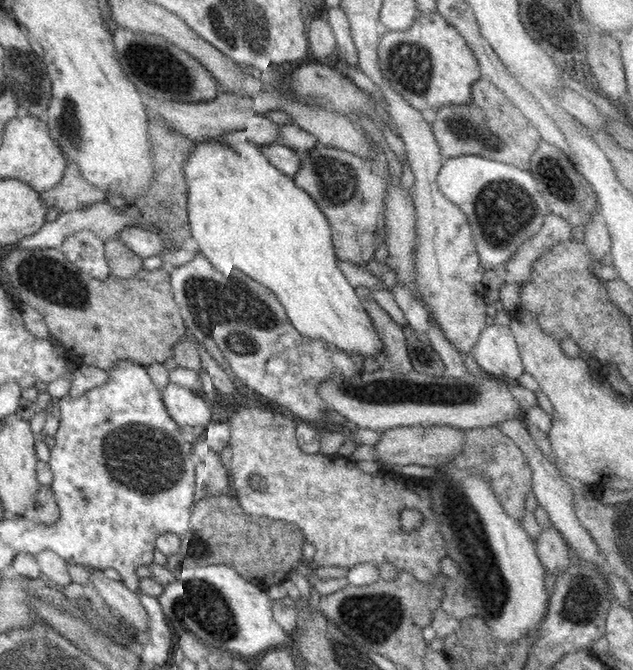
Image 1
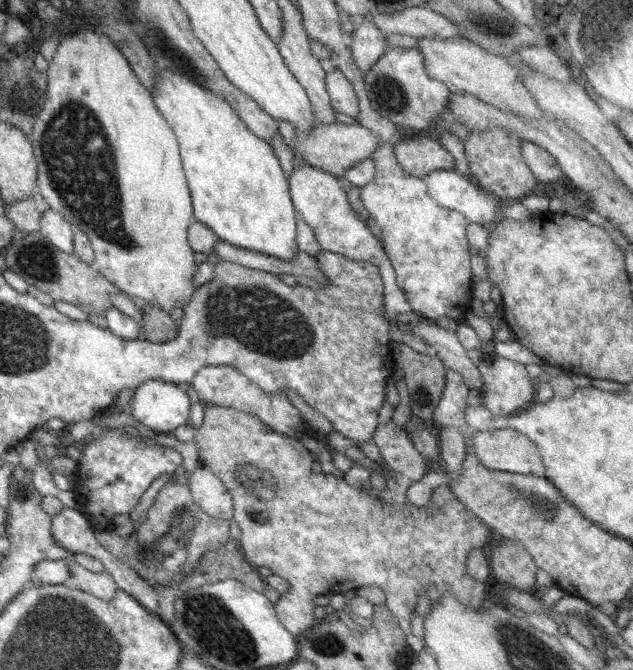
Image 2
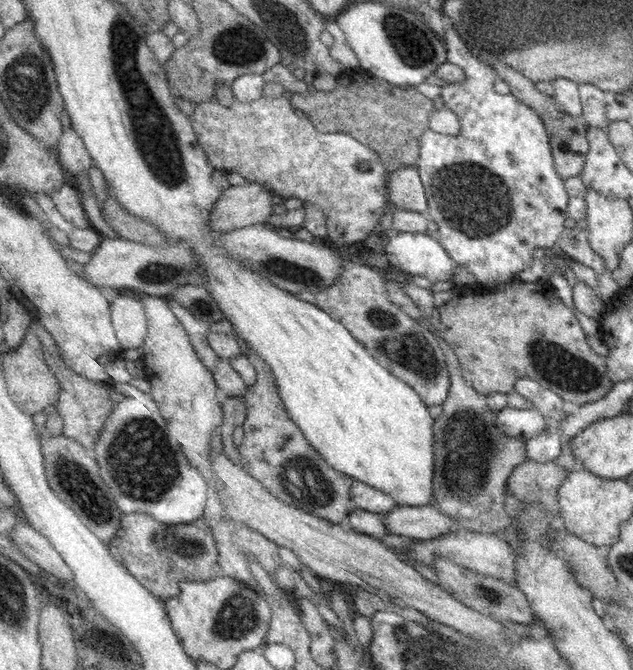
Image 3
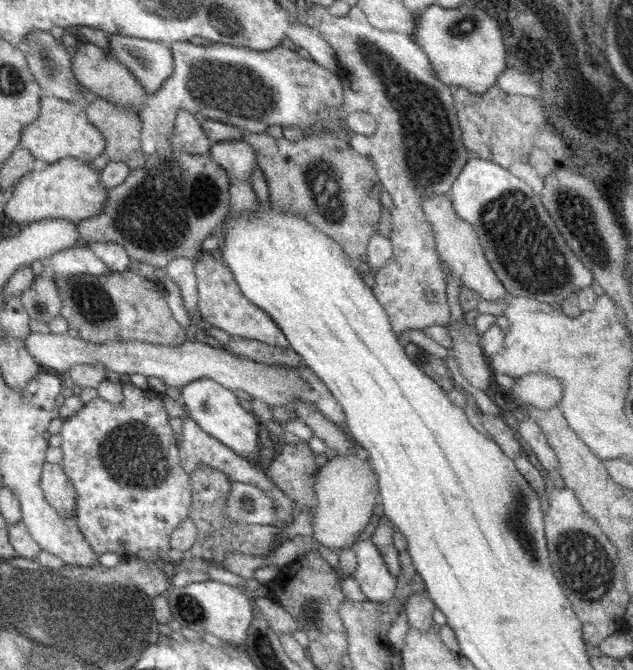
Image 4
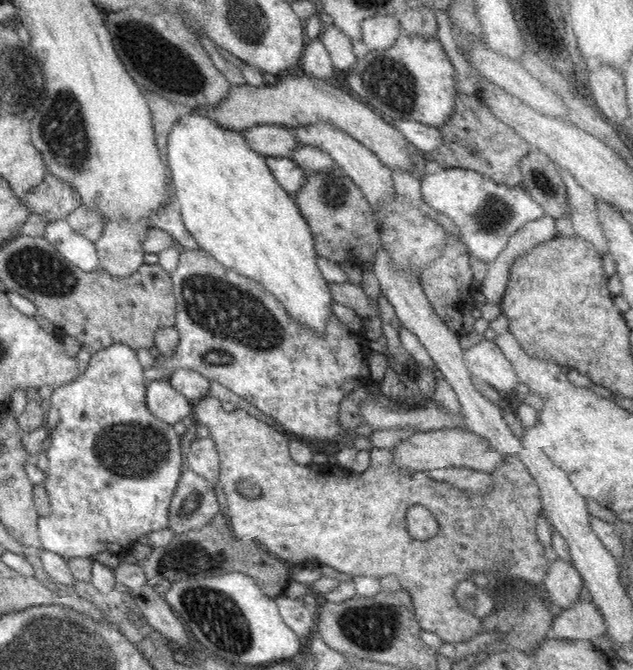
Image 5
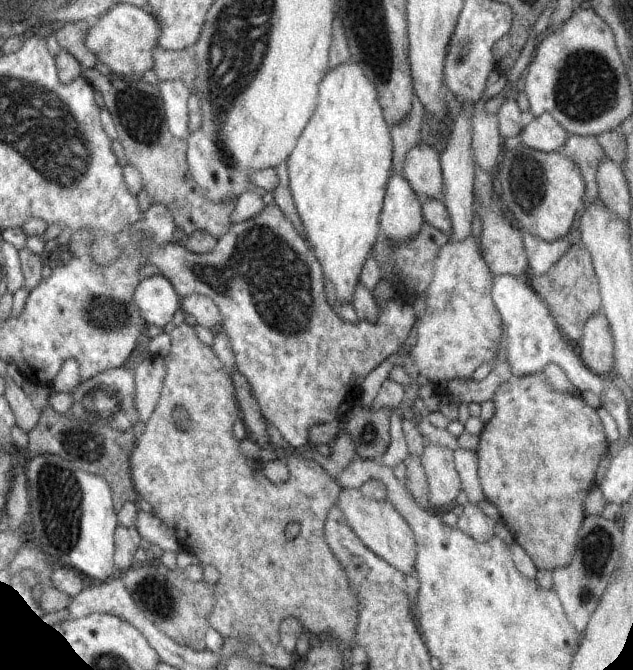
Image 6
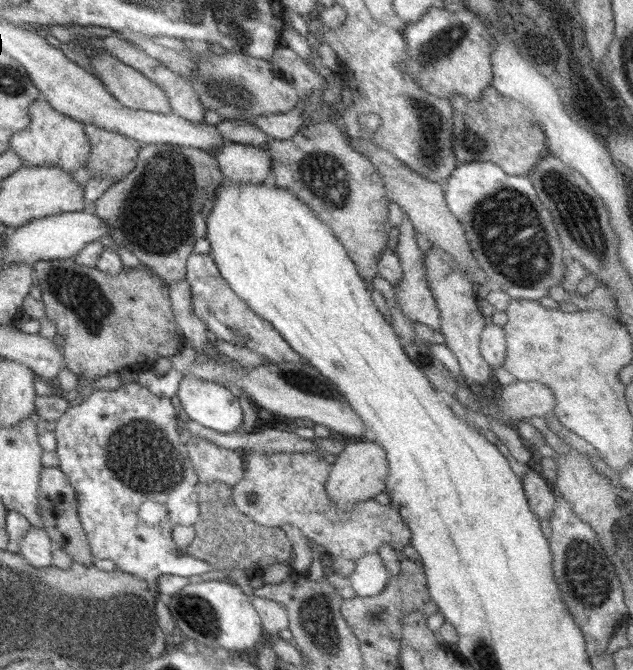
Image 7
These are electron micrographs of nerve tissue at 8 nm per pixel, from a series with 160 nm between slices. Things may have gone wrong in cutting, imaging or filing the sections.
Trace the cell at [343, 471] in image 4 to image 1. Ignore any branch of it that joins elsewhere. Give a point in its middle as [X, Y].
[430, 447]

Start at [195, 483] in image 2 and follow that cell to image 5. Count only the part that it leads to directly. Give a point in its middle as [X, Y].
[202, 458]

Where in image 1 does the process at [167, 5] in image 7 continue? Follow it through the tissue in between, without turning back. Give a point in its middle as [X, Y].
[253, 22]

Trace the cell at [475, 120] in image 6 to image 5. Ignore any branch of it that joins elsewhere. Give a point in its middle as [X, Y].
[316, 62]

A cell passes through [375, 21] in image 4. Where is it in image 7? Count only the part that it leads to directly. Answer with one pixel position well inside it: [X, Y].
[379, 0]

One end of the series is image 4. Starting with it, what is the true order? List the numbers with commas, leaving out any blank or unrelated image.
4, 7, 3, 1, 5, 6, 2

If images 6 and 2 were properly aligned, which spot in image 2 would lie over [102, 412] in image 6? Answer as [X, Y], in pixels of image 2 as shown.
[192, 526]

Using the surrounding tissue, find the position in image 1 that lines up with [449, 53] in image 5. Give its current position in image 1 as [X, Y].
[458, 43]

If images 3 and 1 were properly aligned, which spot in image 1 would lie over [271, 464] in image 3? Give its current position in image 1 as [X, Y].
[363, 193]

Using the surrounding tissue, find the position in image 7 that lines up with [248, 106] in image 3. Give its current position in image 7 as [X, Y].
[366, 560]

